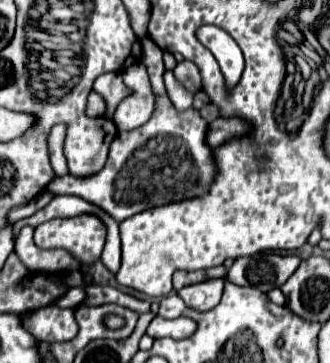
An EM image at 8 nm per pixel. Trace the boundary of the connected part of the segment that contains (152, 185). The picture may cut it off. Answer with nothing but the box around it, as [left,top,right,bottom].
[48,37,214,223]

